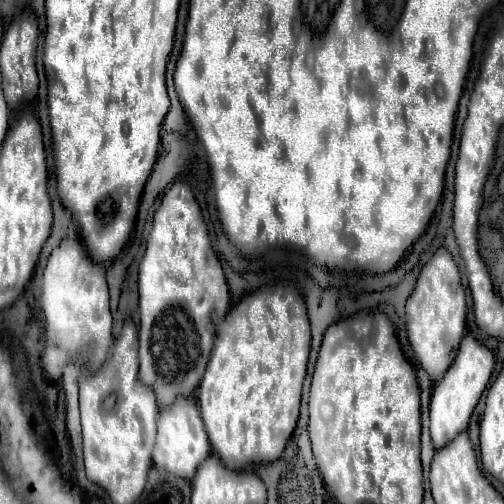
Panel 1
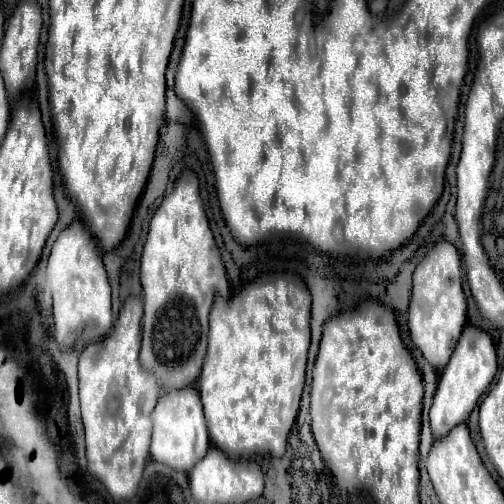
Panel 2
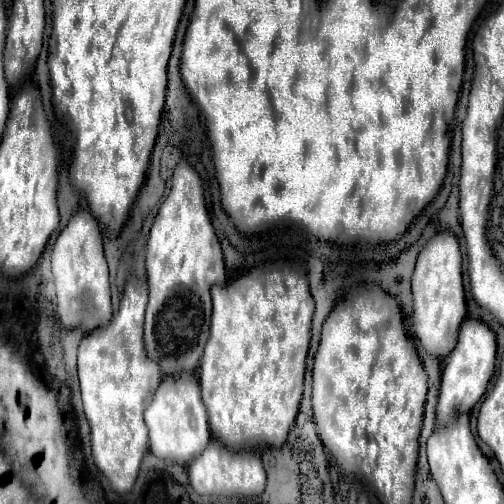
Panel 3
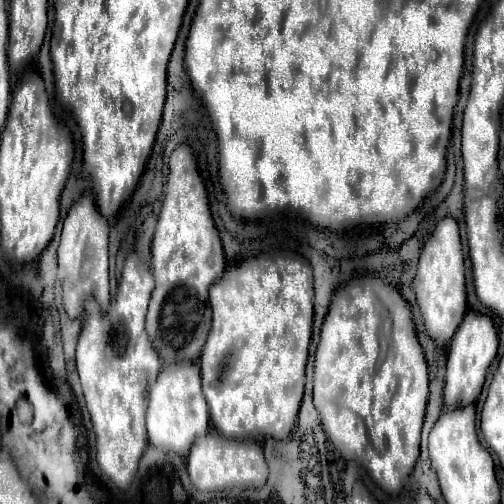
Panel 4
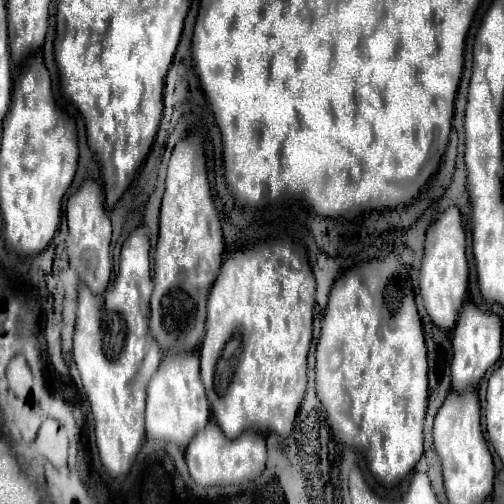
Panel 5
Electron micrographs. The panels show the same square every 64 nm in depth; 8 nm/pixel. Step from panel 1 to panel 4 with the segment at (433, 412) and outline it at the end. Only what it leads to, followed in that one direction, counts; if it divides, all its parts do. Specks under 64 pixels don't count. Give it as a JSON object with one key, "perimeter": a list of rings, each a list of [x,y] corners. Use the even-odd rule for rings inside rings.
{"perimeter":[[[468,310],[456,336],[452,336],[450,354],[448,354],[448,370],[446,370],[446,386],[444,386],[444,408],[460,408],[474,402],[482,390],[486,380],[486,372],[498,354],[498,330],[494,320],[486,314]]]}

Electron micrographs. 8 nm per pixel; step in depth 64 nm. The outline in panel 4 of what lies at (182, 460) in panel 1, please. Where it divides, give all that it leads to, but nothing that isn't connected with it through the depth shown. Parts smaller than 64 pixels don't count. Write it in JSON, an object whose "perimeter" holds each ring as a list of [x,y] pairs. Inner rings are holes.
{"perimeter":[[[168,364],[168,368],[160,370],[156,382],[150,386],[146,428],[150,444],[180,456],[188,456],[194,440],[208,432],[210,416],[202,394],[198,364]]]}

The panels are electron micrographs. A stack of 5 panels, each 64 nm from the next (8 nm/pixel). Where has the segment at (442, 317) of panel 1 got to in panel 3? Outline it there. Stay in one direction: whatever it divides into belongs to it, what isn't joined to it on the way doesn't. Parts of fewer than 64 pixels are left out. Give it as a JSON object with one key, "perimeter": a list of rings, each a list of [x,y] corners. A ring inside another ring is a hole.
{"perimeter":[[[450,228],[440,230],[438,236],[430,238],[428,244],[418,254],[416,270],[412,274],[412,294],[414,294],[412,330],[416,338],[430,354],[446,358],[454,348],[458,338],[458,328],[466,318],[460,242]]]}

